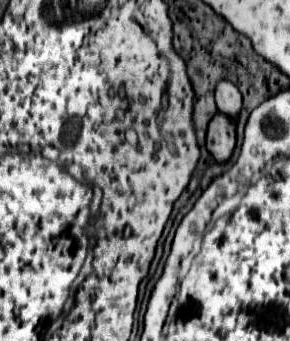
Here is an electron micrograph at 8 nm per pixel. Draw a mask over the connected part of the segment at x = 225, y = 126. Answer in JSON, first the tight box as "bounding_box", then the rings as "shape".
{"bounding_box":[207,112,235,162],"shape":[[[217,112],[209,122],[207,150],[213,154],[217,162],[225,162],[231,158],[233,148],[235,148],[235,122],[229,120],[227,114]]]}

